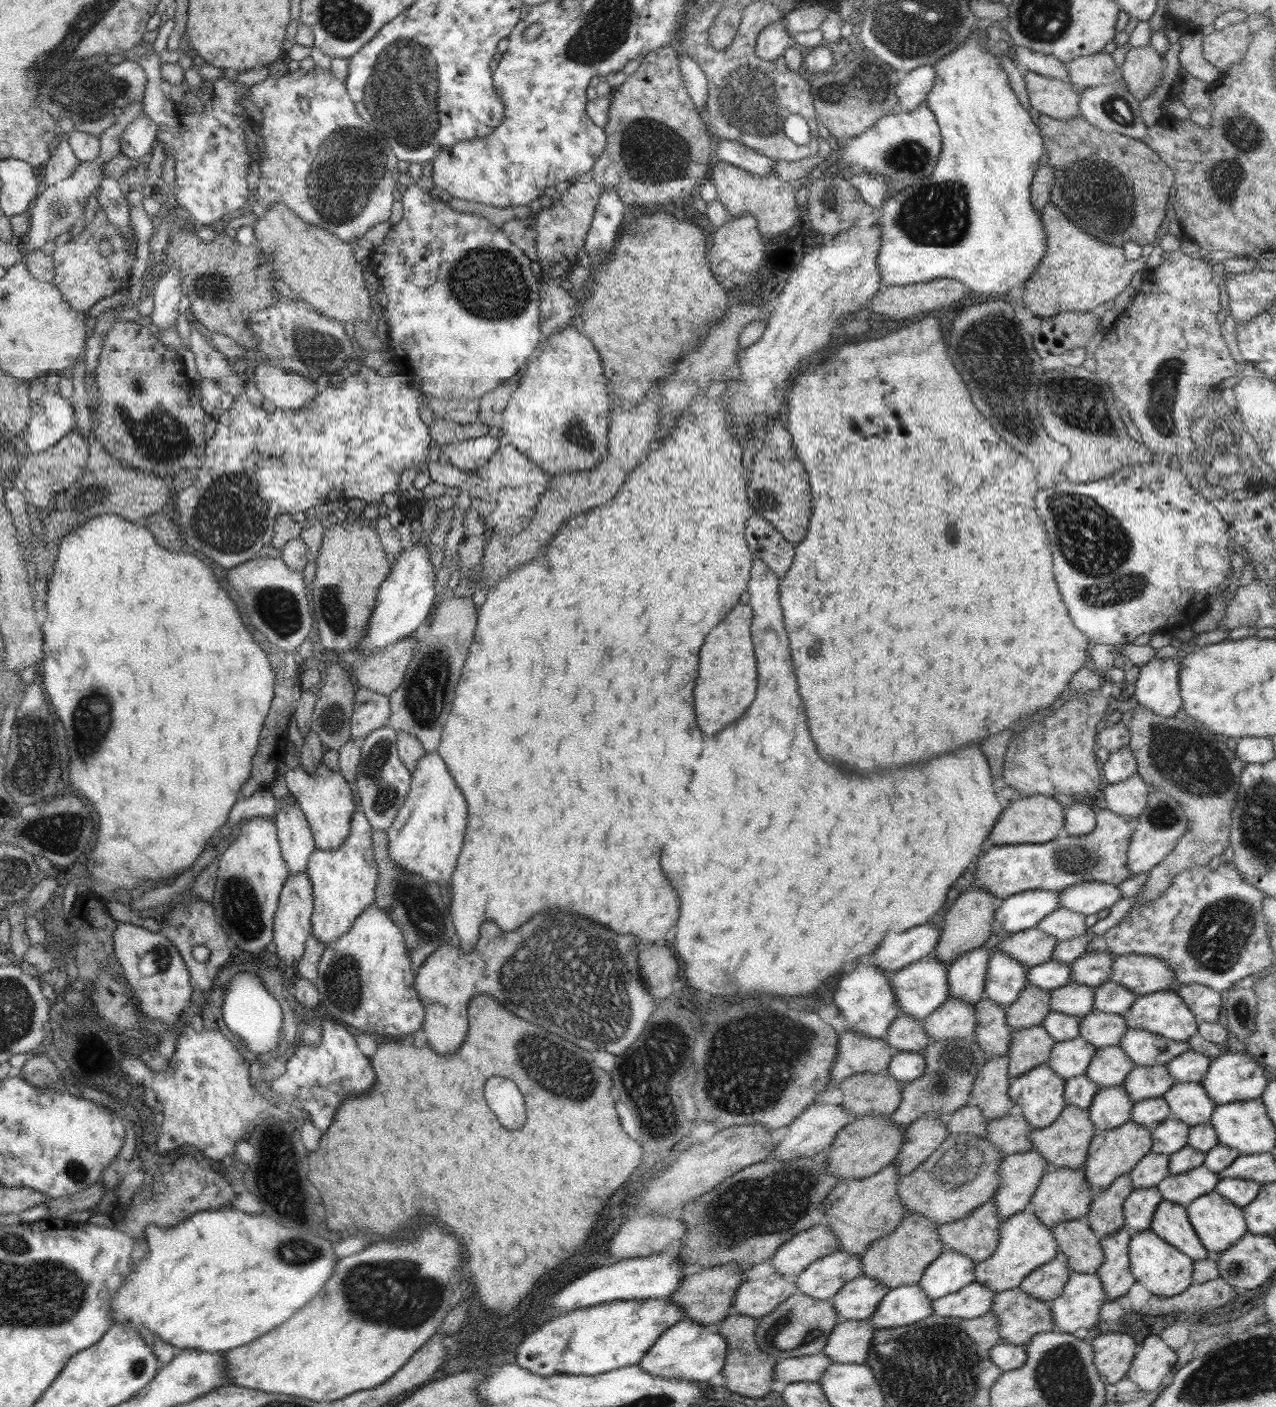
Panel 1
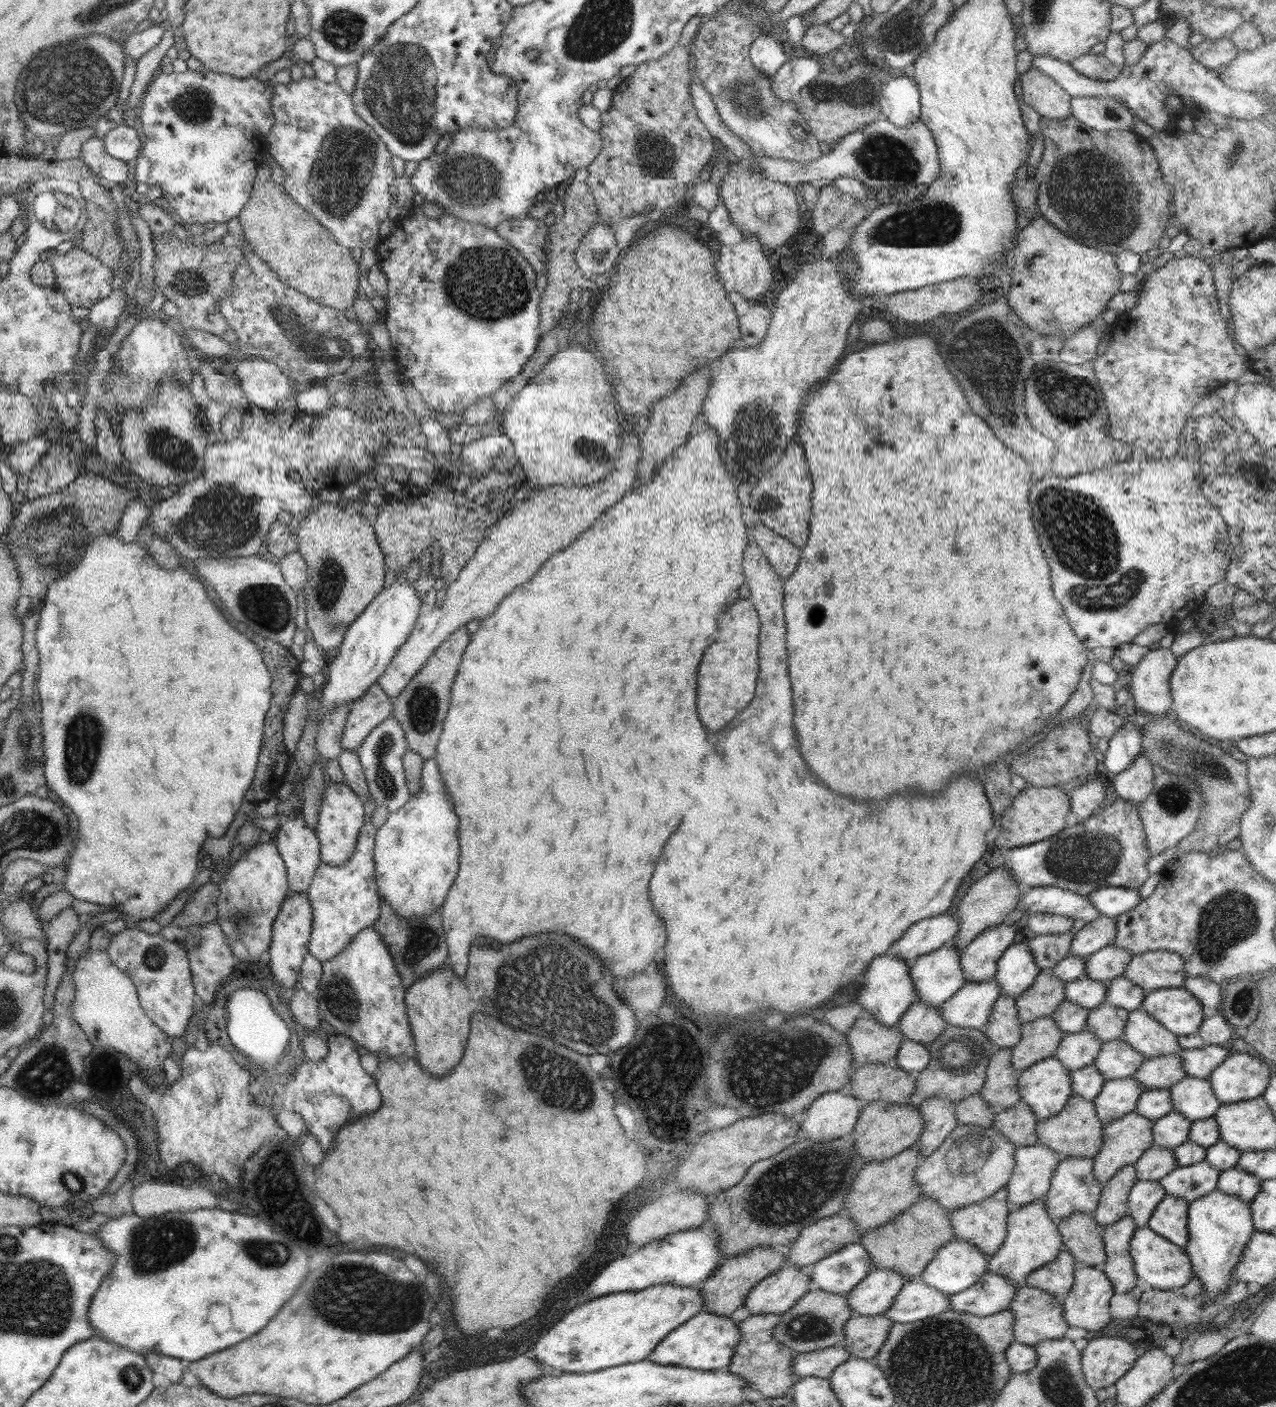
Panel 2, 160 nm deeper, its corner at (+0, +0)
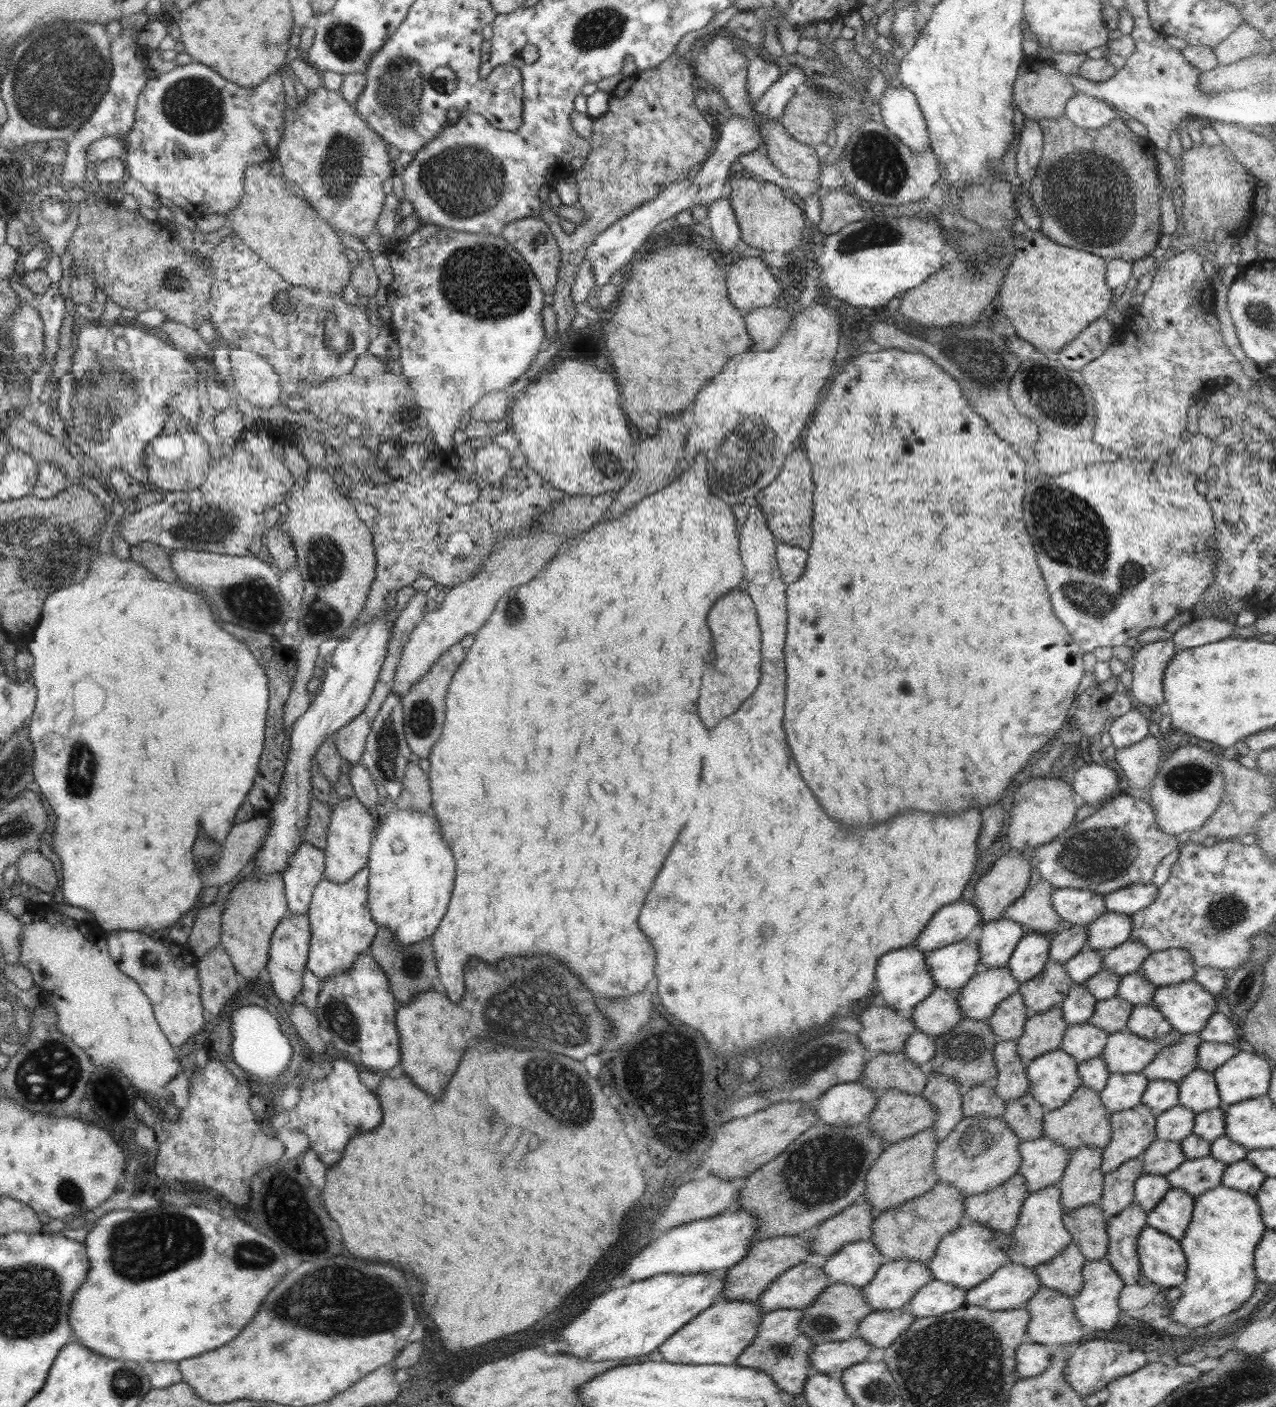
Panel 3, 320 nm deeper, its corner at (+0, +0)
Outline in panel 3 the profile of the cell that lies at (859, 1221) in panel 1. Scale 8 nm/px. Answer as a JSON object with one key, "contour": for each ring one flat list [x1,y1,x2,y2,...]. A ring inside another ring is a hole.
{"contour":[[930,1127,895,1143,886,1144,882,1154,867,1172,866,1190,861,1201,870,1203,873,1212,878,1214,883,1210,900,1206,903,1202,913,1200,928,1192,939,1182,933,1167,937,1143,935,1132]]}

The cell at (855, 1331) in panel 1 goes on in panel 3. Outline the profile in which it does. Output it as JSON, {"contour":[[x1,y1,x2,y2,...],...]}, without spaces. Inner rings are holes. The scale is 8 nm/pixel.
{"contour":[[907,1307,896,1310,873,1310,859,1324,856,1336,866,1339,873,1348,885,1349,914,1322,914,1319,915,1316,911,1315]]}

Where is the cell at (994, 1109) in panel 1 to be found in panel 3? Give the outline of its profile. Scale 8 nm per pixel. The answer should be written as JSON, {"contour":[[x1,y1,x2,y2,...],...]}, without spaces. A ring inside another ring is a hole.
{"contour":[[999,1040,993,1050,996,1076,994,1088,1002,1100,1009,1101,1028,1094,1027,1063,1017,1052,1017,1041]]}

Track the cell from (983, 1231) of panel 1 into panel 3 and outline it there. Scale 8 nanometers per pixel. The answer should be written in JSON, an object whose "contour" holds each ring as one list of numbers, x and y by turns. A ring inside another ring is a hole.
{"contour":[[1020,1173,1013,1174,1004,1184,988,1192,973,1194,965,1197,965,1221,983,1224,990,1227,995,1233,1011,1235,1020,1215,1024,1199,1028,1195,1024,1177]]}

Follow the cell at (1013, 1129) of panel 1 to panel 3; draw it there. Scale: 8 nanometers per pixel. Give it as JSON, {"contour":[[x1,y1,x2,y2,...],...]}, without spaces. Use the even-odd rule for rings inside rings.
{"contour":[[1030,1094,1005,1101,1005,1113,1001,1119,1016,1133,1022,1140,1034,1140,1043,1134,1043,1116,1046,1110]]}

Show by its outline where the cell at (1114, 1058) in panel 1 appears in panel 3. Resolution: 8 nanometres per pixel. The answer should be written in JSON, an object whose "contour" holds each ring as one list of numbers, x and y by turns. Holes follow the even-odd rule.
{"contour":[[1130,1031,1113,1032,1107,1038,1101,1060,1110,1073,1138,1074,1154,1061,1165,1046,1176,1042,1176,1032,1169,1032,1155,1041]]}

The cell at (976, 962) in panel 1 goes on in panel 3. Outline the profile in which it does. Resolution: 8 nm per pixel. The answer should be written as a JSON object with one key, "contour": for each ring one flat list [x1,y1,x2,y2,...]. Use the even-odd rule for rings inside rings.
{"contour":[[1008,918,986,922,982,936,977,942,980,961,984,968,1002,968,1008,965,1010,956,1027,930]]}

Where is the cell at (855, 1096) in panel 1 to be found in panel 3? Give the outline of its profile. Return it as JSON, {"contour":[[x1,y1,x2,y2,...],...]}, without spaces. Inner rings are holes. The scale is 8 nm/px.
{"contour":[[903,1052,872,1053,866,1059,858,1083,878,1093,897,1088,911,1095,920,1095,927,1085,927,1074,906,1058]]}

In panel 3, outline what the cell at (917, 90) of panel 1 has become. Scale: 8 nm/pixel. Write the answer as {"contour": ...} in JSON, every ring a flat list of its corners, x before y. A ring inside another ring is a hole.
{"contour":[[892,87,879,100,885,127,895,134,912,152,924,152,930,145,930,135,916,95,908,88]]}

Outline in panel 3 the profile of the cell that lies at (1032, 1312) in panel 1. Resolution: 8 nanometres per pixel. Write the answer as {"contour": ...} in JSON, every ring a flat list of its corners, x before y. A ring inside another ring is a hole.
{"contour":[[1041,1286,1024,1308,1031,1314,1027,1326,1027,1340,1030,1342,1060,1345,1080,1341,1083,1336,1081,1322,1074,1312,1073,1298,1061,1292]]}

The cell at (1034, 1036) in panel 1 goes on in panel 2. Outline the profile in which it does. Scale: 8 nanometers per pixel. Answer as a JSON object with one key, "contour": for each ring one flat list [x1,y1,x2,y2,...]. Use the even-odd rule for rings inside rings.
{"contour":[[1052,1016,1021,1023,1020,1040,1011,1048,1013,1068,1021,1072,1045,1058,1054,1057,1063,1035]]}

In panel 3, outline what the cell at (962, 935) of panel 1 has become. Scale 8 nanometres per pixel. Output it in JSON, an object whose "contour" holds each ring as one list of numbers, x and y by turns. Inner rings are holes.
{"contour":[[1006,853,996,859,990,872,984,874,975,886,972,905,980,911,982,924,1003,918,1004,909,1027,889,1032,868,1031,860,1022,854,1013,857]]}

